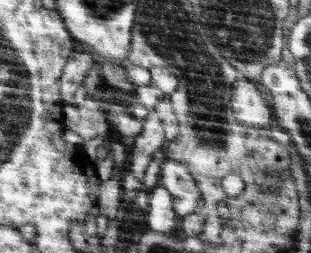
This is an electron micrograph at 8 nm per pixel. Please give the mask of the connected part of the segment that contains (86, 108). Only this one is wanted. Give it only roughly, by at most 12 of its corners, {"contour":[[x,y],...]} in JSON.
{"contour":[[84,86],[66,104],[66,128],[84,141],[110,131]]}

